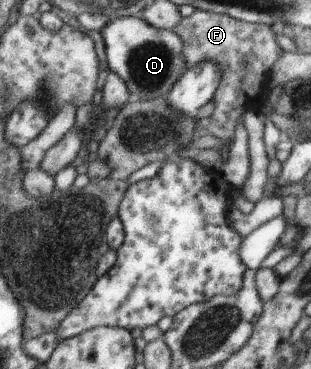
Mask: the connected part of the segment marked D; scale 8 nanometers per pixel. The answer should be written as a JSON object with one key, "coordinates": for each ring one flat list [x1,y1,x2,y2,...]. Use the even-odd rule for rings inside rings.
{"coordinates":[[118,17,102,30,109,68,126,83,130,96,136,100,165,98,186,72,183,40,172,29,157,29,141,17]]}

